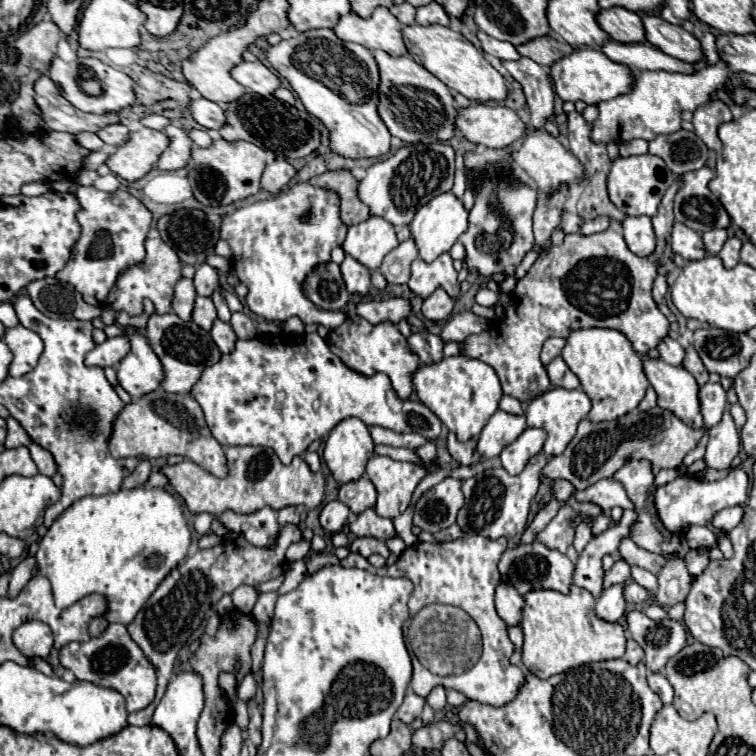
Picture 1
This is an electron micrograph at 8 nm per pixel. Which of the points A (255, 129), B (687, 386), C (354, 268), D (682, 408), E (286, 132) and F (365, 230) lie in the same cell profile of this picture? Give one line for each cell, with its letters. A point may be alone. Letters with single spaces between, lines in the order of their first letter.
A E
B D
C
F

